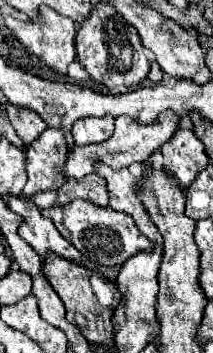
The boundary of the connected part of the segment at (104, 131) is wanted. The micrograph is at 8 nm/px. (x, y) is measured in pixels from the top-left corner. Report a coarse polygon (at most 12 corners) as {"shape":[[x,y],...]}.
{"shape":[[85,117],[75,121],[75,145],[103,143],[111,137],[115,119]]}

